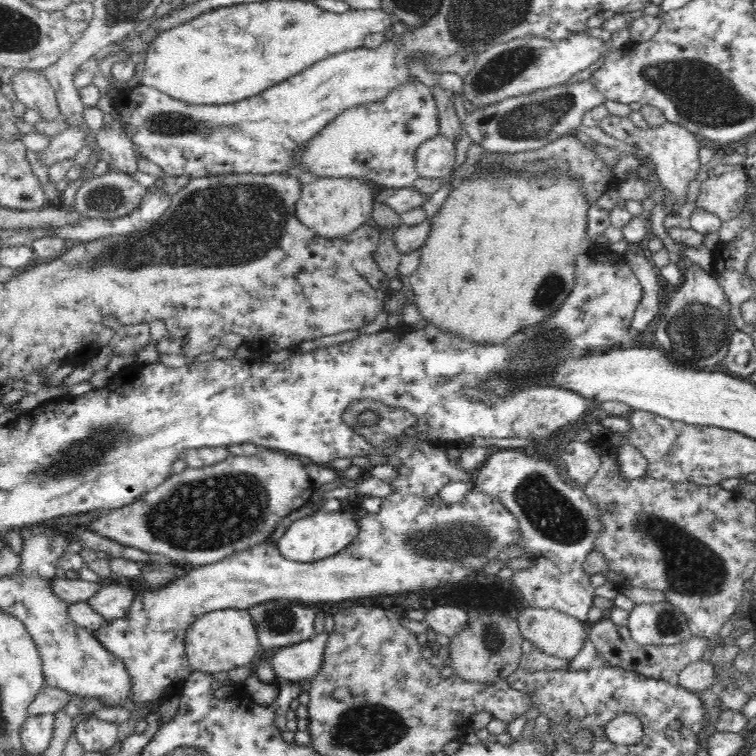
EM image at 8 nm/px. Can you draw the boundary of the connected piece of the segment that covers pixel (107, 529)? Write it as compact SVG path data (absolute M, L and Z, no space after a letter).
M260 450L250 456L228 455L222 462L200 468L186 467L182 472L172 473L156 488L130 504L109 510L100 518L92 520L88 529L100 536L144 552L164 557L172 562L202 566L212 564L240 550L264 543L274 532L276 524L307 502L314 484L307 467L296 458L276 454L272 450Z

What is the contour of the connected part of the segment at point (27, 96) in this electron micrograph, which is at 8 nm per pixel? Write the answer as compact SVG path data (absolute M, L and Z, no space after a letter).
M20 69L11 78L11 86L26 108L36 109L42 120L60 120L60 111L55 90L50 81L32 69Z

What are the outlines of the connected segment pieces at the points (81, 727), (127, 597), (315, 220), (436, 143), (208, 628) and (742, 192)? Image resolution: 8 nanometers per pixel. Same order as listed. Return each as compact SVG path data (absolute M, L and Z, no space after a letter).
M87 715L77 720L75 736L85 752L102 753L119 741L118 727L96 716Z
M118 580L111 584L100 586L87 602L94 610L107 620L124 618L134 602L136 588L127 581Z
M346 177L318 178L301 186L301 197L296 204L296 216L300 222L323 238L342 238L354 233L370 220L373 213L375 191L372 183L364 179Z
M440 134L423 142L415 152L415 167L419 176L423 179L448 176L456 160L454 143Z
M248 609L215 610L199 616L186 632L186 654L193 670L208 674L226 672L238 666L246 666L260 651L258 633Z
M719 163L708 173L708 178L701 185L701 192L696 200L697 206L716 214L722 221L736 218L746 205L746 182L749 178L744 171L744 164Z

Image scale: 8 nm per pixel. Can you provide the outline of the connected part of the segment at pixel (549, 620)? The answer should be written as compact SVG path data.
M526 607L519 612L517 621L525 639L532 641L534 646L542 649L542 652L568 661L571 661L582 650L589 638L587 623L568 616L558 609Z

